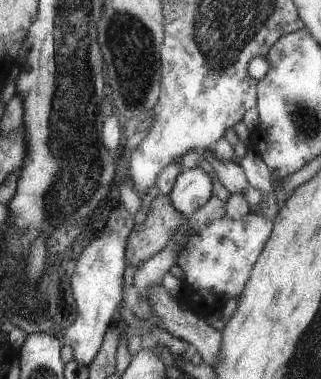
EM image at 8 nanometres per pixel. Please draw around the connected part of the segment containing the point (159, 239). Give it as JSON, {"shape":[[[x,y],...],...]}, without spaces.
{"shape":[[[158,194],[152,199],[150,212],[142,223],[134,224],[127,241],[126,263],[140,268],[168,244],[187,218],[174,210],[170,194]]]}

